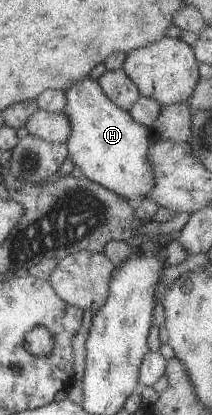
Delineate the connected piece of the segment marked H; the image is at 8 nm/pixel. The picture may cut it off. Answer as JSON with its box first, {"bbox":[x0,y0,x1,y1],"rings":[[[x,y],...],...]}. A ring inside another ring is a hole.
{"bbox":[63,76,154,205],"rings":[[[89,76],[65,90],[65,94],[63,112],[72,124],[67,142],[69,157],[80,168],[82,177],[123,196],[133,205],[139,204],[154,188],[154,172],[148,160],[152,144],[149,127],[136,122],[129,111],[118,108]]]}

